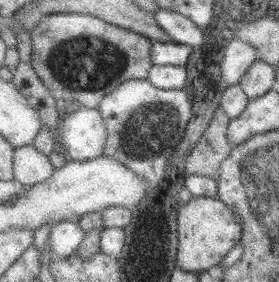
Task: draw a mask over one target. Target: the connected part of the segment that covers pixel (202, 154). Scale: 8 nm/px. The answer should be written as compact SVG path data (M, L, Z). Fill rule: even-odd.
M219 106L210 126L186 158L188 175L204 176L216 181L219 179L222 162L228 158L234 147L227 137L230 122L231 119Z

